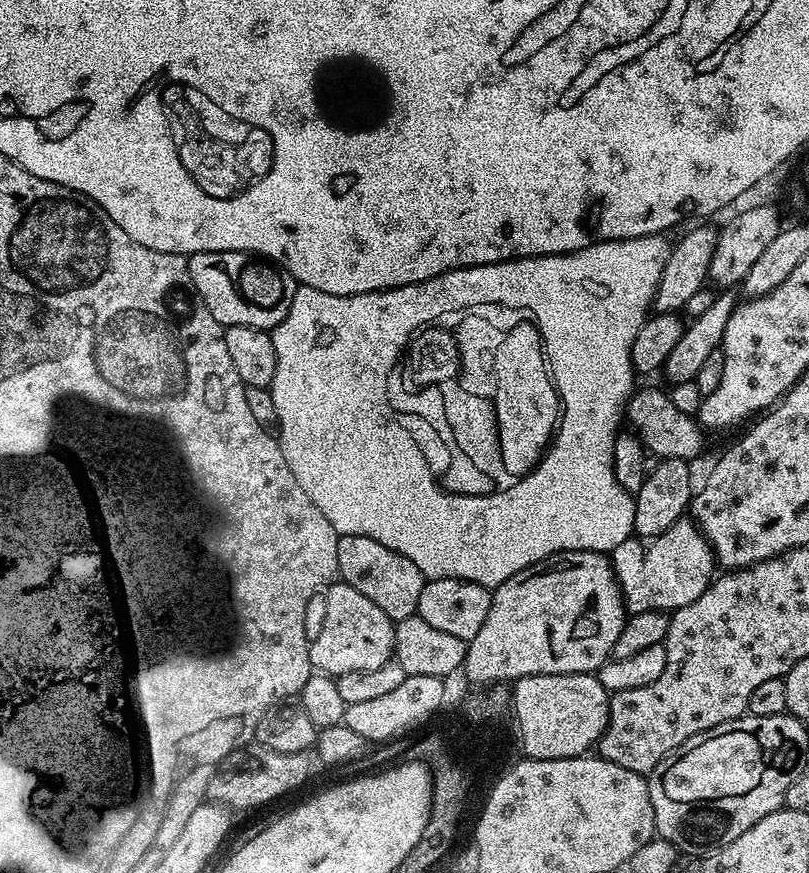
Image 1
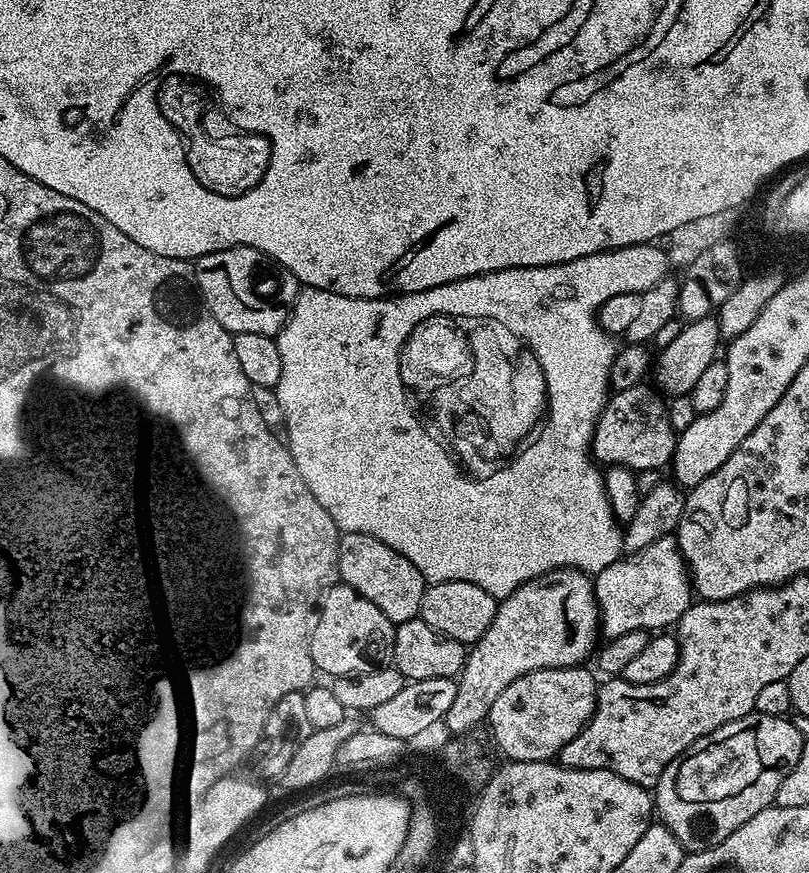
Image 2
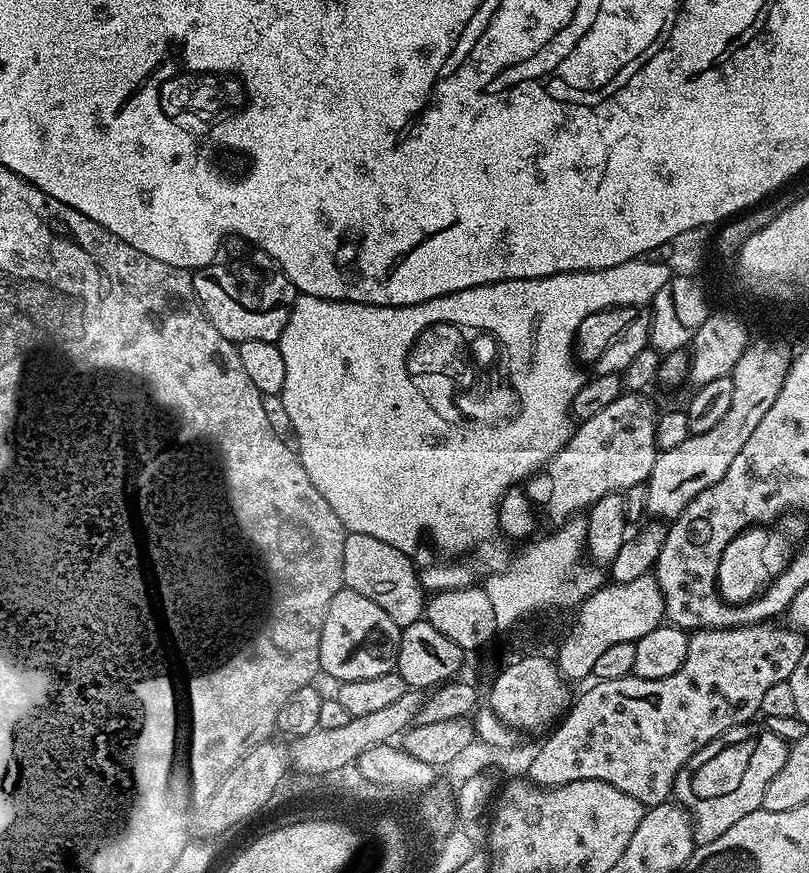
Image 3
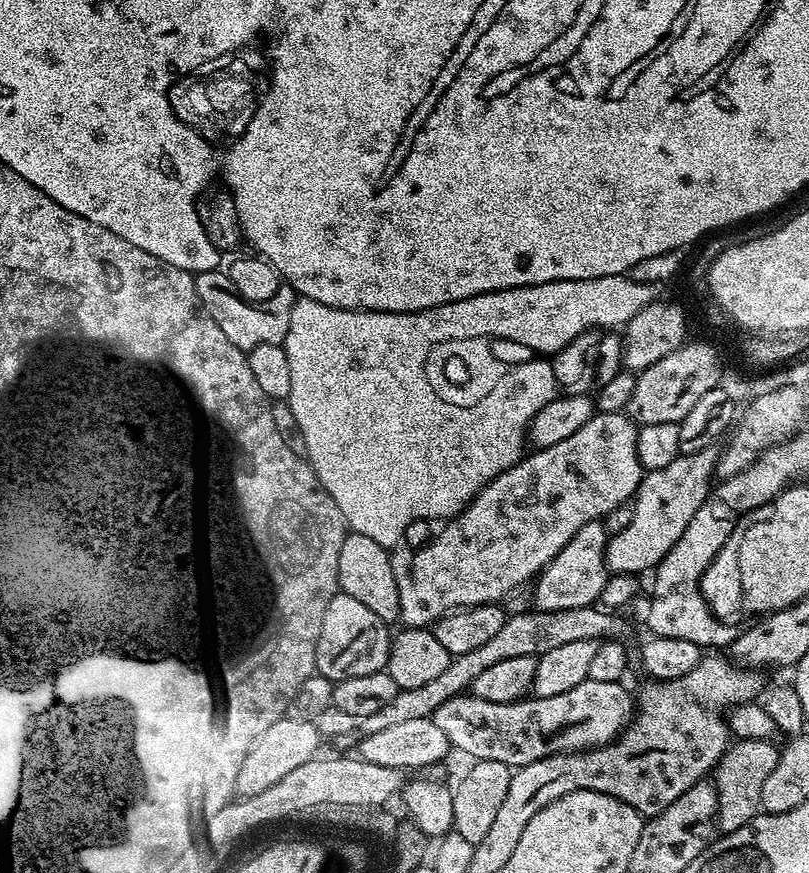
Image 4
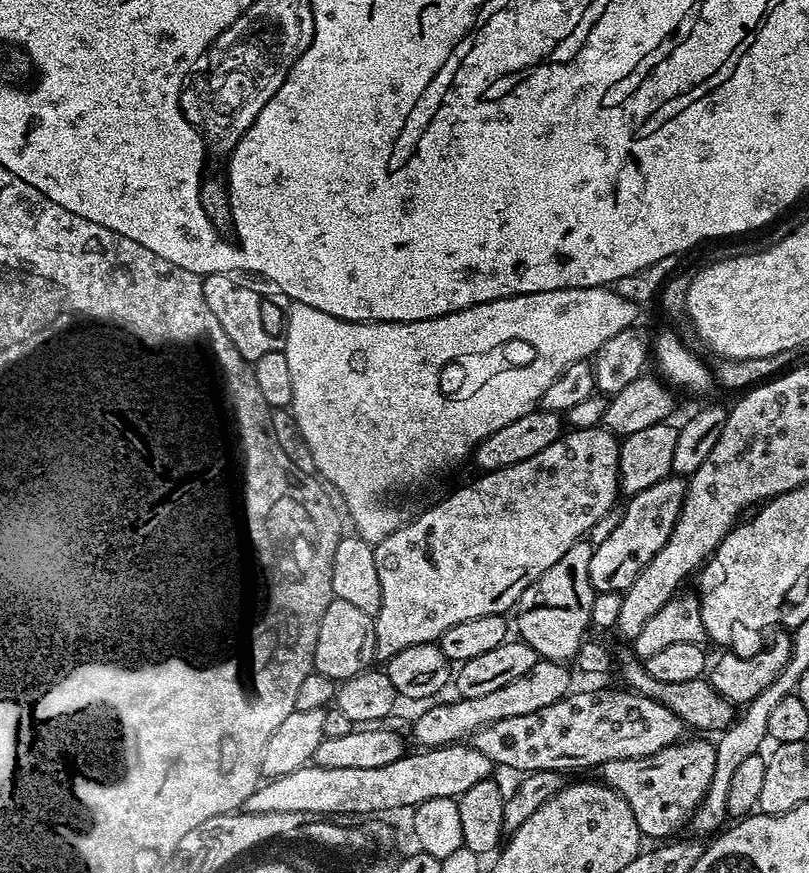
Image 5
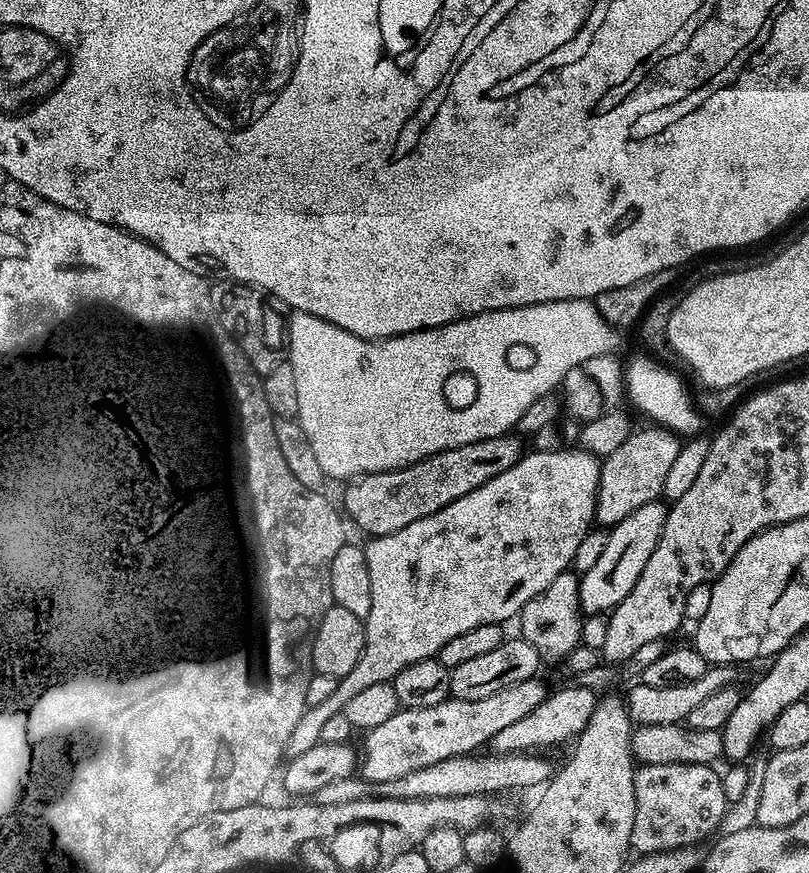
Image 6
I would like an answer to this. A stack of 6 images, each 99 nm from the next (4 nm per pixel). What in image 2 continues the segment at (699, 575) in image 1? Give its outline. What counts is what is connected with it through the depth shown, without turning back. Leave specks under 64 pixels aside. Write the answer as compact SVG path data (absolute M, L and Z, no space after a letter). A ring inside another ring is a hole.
M675 535L658 538L658 542L650 542L641 552L625 555L606 566L606 570L595 573L594 591L600 611L600 630L608 638L630 634L630 630L671 629L694 603L688 565L684 563Z

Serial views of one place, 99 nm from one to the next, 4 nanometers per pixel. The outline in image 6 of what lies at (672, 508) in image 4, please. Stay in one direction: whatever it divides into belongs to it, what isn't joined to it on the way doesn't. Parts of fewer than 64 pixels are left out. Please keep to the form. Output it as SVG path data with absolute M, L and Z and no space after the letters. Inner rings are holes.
M651 500L646 502L646 506L638 506L634 514L622 518L622 522L611 525L606 547L602 549L598 562L579 577L581 613L590 616L611 613L618 602L634 590L634 582L638 582L638 574L642 574L642 566L646 566L650 554L654 554L654 546L658 546L667 517L668 508L660 500Z

